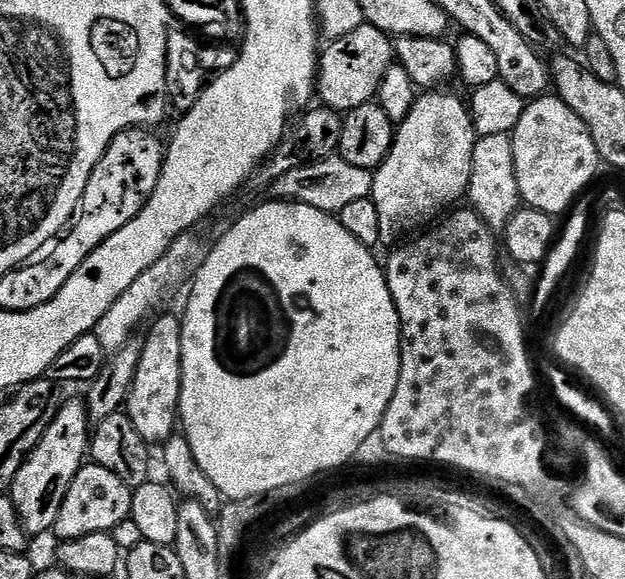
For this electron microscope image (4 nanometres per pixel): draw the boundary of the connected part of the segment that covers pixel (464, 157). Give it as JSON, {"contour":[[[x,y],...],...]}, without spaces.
{"contour":[[[430,90],[415,99],[408,118],[397,125],[390,153],[373,173],[372,199],[380,214],[383,245],[397,245],[401,232],[413,233],[429,225],[441,208],[449,209],[467,195],[475,130],[467,105],[444,91]]]}

